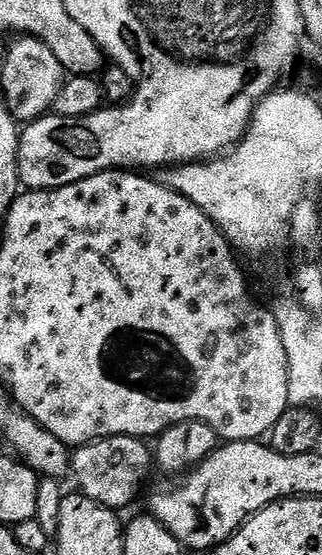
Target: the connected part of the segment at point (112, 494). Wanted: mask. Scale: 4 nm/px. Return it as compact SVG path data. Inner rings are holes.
M106 436L102 440L94 440L90 444L75 447L72 452L72 480L78 483L77 491L83 496L92 498L106 508L123 510L138 496L138 491L146 484L150 476L150 467L156 464L156 456L145 439L136 436Z

